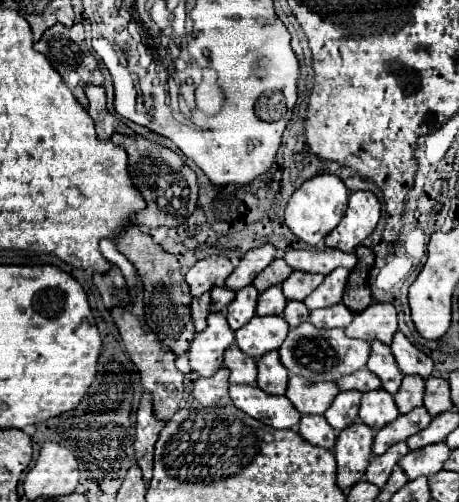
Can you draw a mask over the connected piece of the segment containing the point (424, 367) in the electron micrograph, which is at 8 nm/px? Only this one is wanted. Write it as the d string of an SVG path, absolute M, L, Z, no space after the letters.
M395 332L393 344L391 344L393 356L397 360L397 366L401 368L403 374L417 374L417 376L431 376L433 372L433 360L423 354L419 348L415 348L403 332Z

